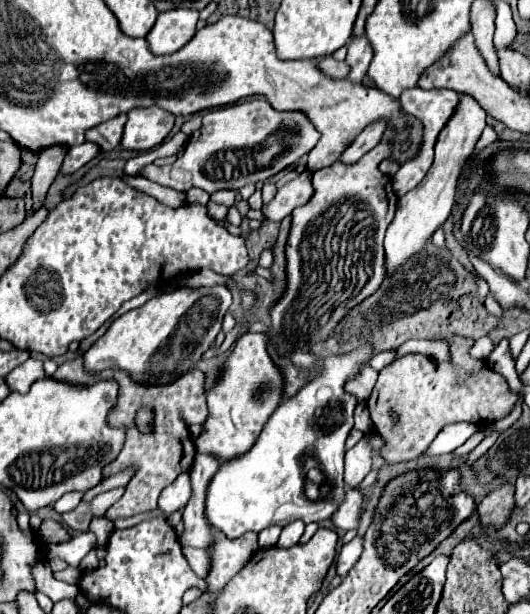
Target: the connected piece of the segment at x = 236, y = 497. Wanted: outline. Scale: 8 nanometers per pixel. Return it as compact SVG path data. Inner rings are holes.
M365 343L333 357L319 357L309 351L295 351L291 355L297 369L315 369L315 375L269 417L255 449L251 449L247 457L227 461L227 465L219 467L205 501L205 515L211 527L223 531L227 537L239 537L247 531L259 533L275 523L287 525L295 519L311 523L333 517L345 501L343 455L345 439L353 427L353 409L357 405L355 395L345 391L345 383L359 375L373 353L373 345ZM303 455L315 457L321 465L323 481L319 483L319 495L315 499L307 497L309 477L303 467Z

